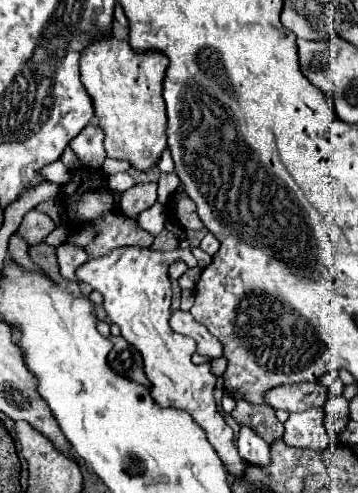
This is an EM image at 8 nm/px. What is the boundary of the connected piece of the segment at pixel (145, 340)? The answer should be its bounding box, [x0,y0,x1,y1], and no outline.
[77,248,243,476]

